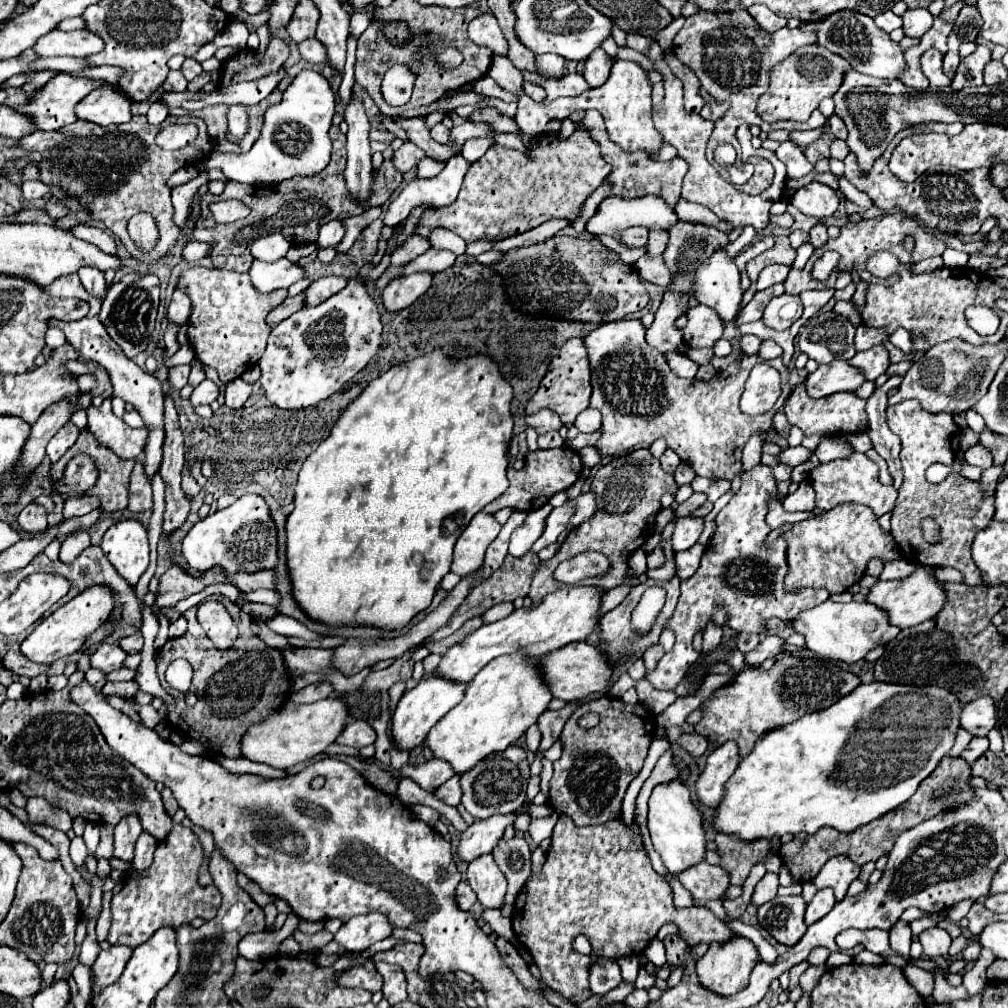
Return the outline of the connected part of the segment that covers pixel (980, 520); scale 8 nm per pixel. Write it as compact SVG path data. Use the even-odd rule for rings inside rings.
M906 400L896 406L890 406L886 410L886 422L894 434L902 440L902 468L904 468L904 484L898 490L898 500L892 510L892 528L890 534L902 554L908 562L922 564L922 566L952 566L962 572L964 582L968 586L980 584L978 568L972 562L970 548L976 538L976 534L990 526L992 514L994 514L994 500L984 498L980 490L980 482L966 480L958 474L948 474L944 482L930 484L926 480L926 468L940 462L950 466L954 460L954 454L958 452L958 438L960 430L954 426L954 420L950 414L930 414L926 412L918 400ZM924 518L934 518L940 526L940 544L928 544L922 538L920 522Z

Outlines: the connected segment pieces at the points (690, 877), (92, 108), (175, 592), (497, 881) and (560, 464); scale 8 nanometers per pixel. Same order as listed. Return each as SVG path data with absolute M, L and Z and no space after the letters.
M698 862L678 874L680 884L698 900L722 900L724 890L728 888L728 878L720 866L710 866L706 862Z
M96 88L76 104L74 112L76 118L82 118L86 122L110 126L128 122L132 118L130 108L132 100L126 94L114 92L112 88Z
M172 566L160 576L156 608L172 608L180 600L188 598L190 594L200 592L202 588L214 582L228 582L224 572L218 570L218 566L214 570L204 572L202 576L188 576L184 570L178 570L176 566Z
M490 854L476 858L468 866L468 884L476 892L478 902L484 908L500 908L506 896L506 876L494 864Z
M568 446L552 448L552 450L536 450L536 452L530 452L526 456L526 460L524 460L524 468L522 470L514 470L512 466L508 468L510 488L506 490L506 494L502 494L500 498L496 498L494 502L490 502L490 506L486 506L482 510L486 514L496 514L502 508L512 508L512 510L520 510L520 512L538 510L556 492L568 490L578 480L580 472L582 472L582 460L580 460L578 452L570 450Z

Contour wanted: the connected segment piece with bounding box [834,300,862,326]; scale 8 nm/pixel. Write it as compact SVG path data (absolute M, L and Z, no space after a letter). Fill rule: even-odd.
M842 300L836 302L834 312L840 314L840 316L844 316L844 318L848 318L854 326L860 326L860 324L862 324L862 320L860 320L860 312L856 310L856 306L854 306L852 300L850 300L850 302L842 302Z

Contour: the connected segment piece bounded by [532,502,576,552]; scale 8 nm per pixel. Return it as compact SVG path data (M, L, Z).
M566 502L566 504L560 506L560 508L554 508L552 514L548 516L544 534L536 540L536 544L534 544L532 548L536 548L536 552L540 552L540 550L546 548L548 544L554 544L556 538L560 536L560 532L568 526L568 520L570 520L570 516L574 516L574 512L576 512L576 506L574 506L572 502Z

